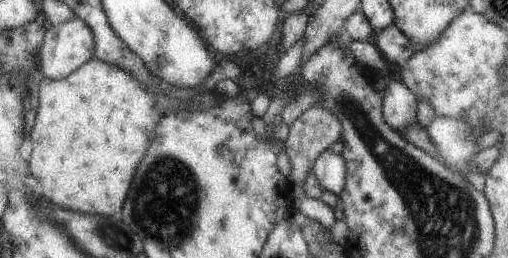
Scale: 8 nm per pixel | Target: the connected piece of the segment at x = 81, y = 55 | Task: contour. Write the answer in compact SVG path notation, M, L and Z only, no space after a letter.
M77 16L50 26L38 53L42 77L60 80L94 57L94 35Z

